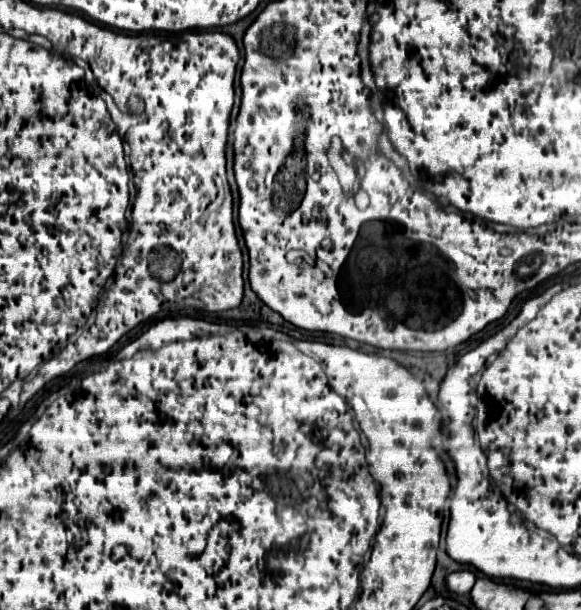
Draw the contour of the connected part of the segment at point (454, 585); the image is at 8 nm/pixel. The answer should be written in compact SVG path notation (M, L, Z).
M458 570L458 572L452 572L448 578L446 578L446 584L448 584L448 590L454 592L454 594L468 594L472 590L476 582L476 574L470 572L470 570Z

